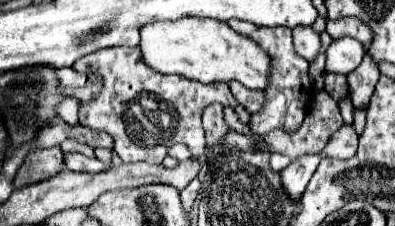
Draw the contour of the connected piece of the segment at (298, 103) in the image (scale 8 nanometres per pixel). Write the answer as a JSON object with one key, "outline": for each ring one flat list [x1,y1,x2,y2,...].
{"outline":[[233,19,229,21,231,29,241,33,243,37,253,39,261,49,269,53,271,59,271,71,269,71,269,89,267,89,267,105,261,113,255,113,249,121,249,127,257,135,271,133,275,129,285,133,295,133,301,127,301,121,305,119,309,111,309,103,313,97,313,83,309,79,309,63,297,55,291,43,291,29,289,27,259,27,249,21]]}

